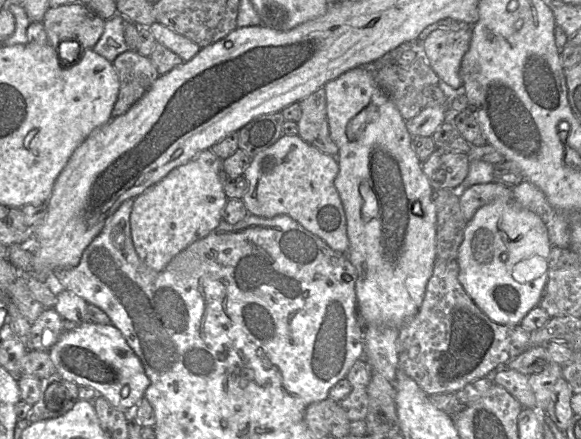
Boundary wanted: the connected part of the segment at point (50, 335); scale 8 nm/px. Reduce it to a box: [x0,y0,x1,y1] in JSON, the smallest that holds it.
[27,308,65,351]

